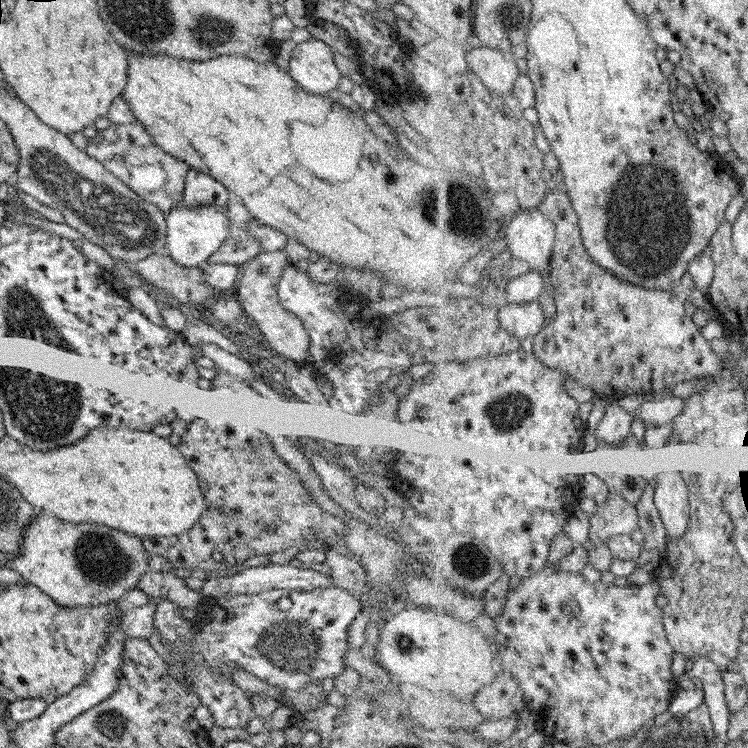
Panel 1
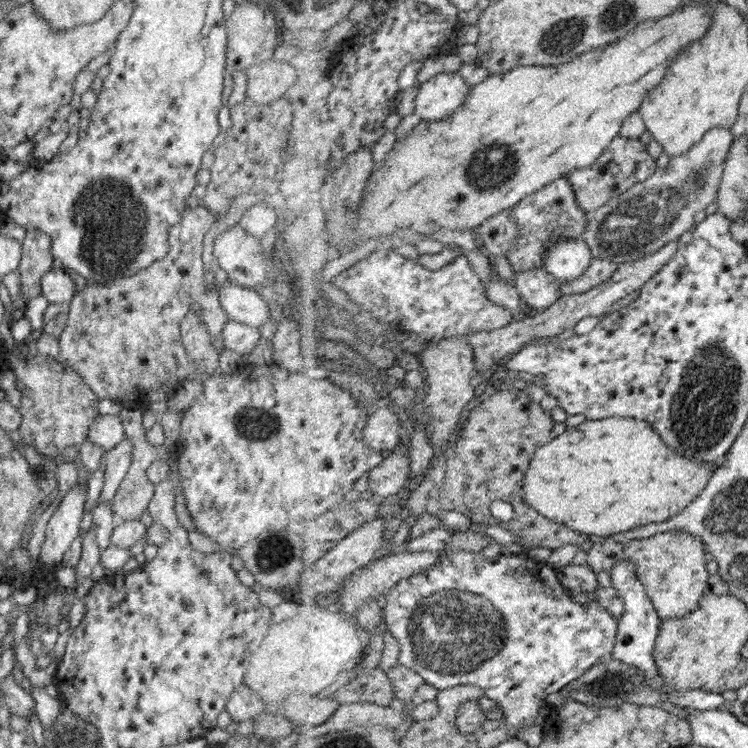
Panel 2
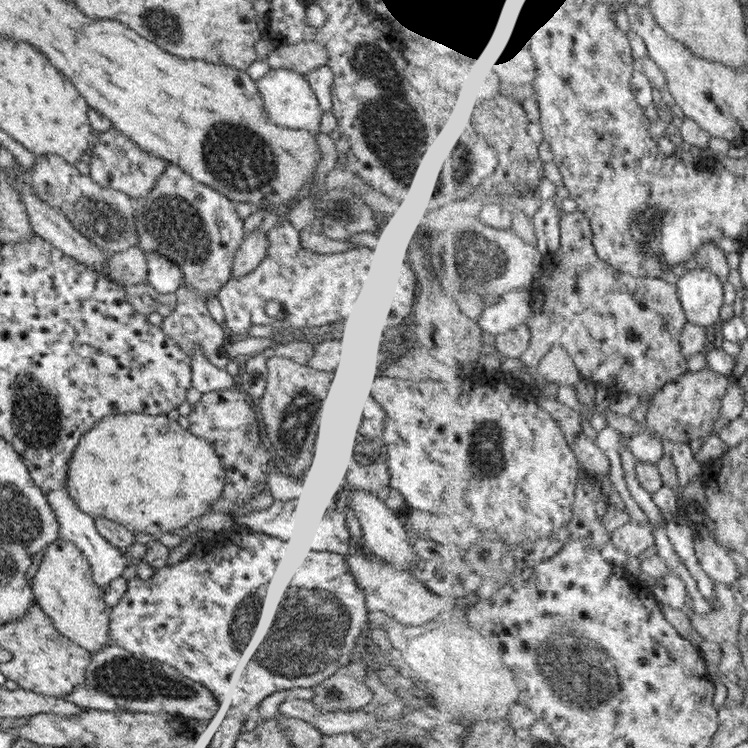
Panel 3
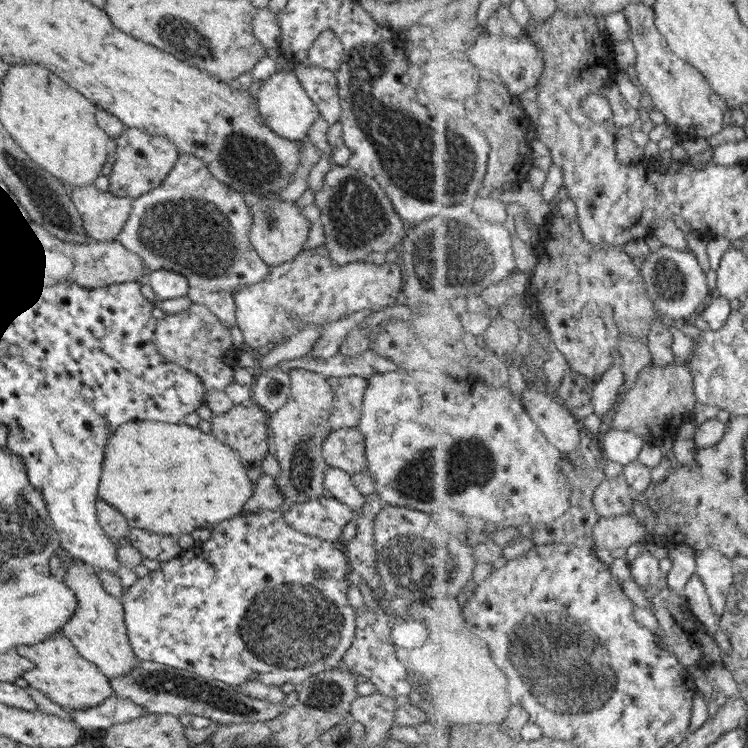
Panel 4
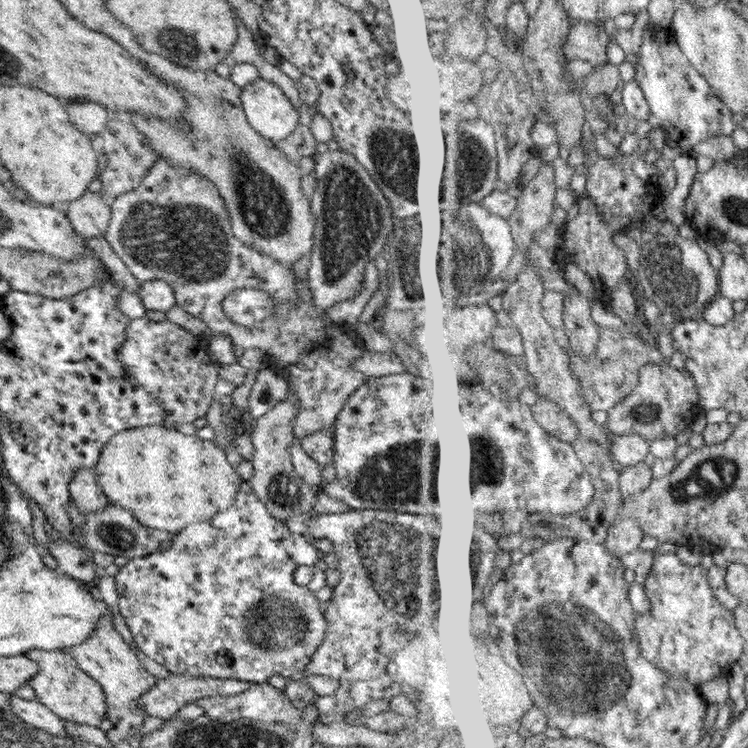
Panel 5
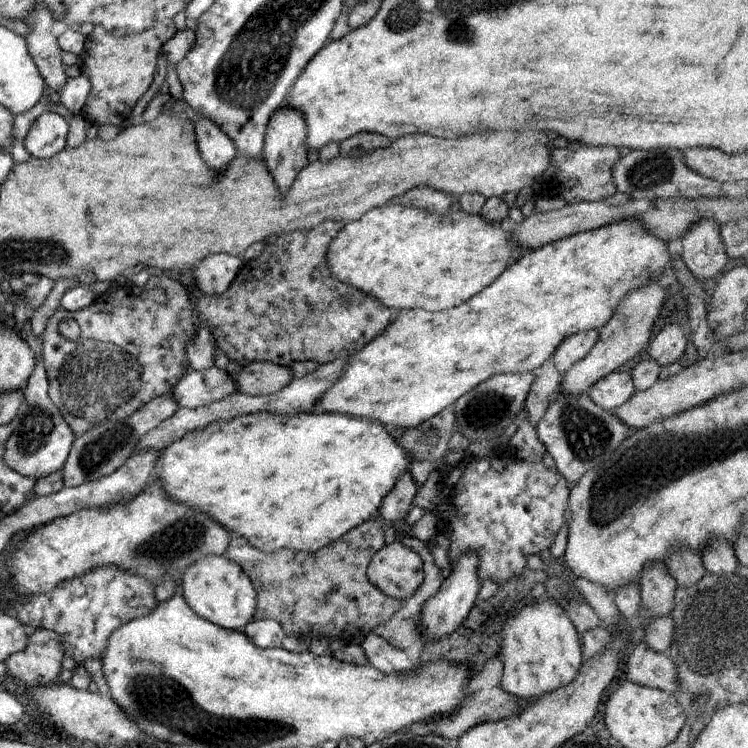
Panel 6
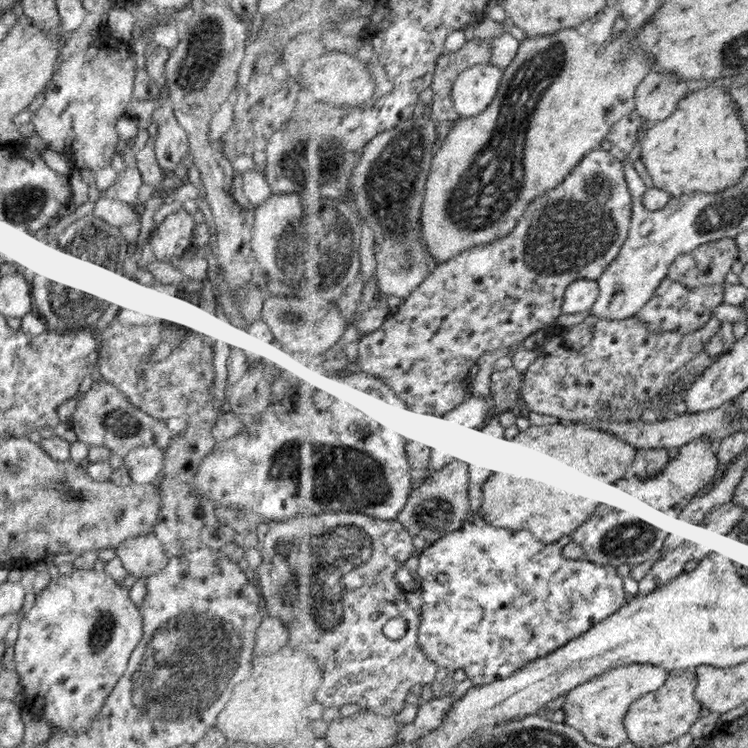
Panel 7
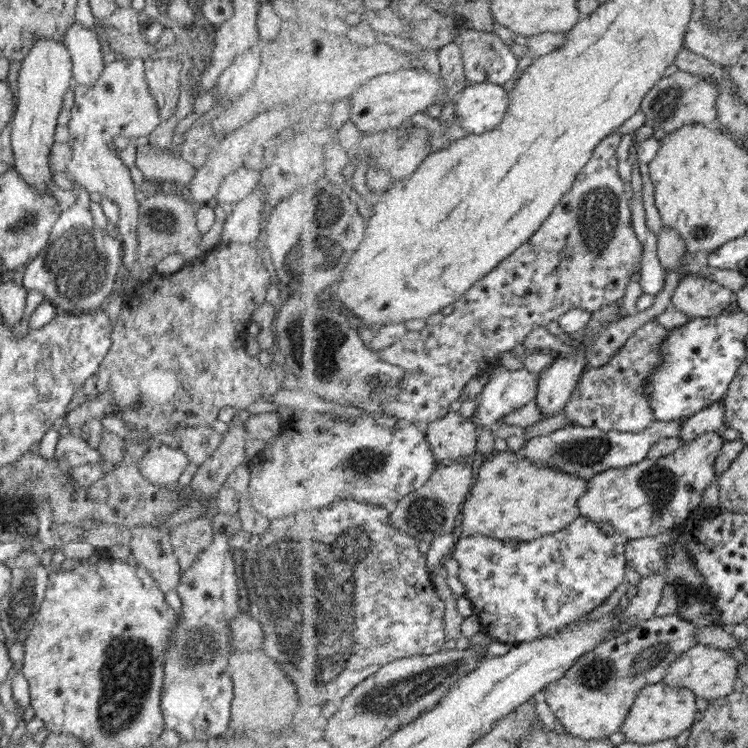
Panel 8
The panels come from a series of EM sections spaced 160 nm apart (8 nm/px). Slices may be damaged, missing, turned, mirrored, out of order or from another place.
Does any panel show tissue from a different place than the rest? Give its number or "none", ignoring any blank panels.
6

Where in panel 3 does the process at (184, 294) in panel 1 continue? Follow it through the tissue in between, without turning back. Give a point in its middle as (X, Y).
(128, 268)

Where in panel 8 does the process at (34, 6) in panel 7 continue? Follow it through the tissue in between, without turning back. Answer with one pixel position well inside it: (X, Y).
(44, 73)

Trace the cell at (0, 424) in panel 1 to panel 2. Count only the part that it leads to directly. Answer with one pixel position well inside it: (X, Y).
(740, 516)

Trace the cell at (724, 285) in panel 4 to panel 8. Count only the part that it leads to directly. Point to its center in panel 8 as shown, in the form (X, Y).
(9, 299)

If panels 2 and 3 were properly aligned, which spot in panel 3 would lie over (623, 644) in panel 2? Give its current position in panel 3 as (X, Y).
(115, 640)

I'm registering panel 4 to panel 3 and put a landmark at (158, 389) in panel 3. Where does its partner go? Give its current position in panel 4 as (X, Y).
(172, 395)

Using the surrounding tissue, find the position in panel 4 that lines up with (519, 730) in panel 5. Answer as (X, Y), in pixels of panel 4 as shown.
(506, 732)

